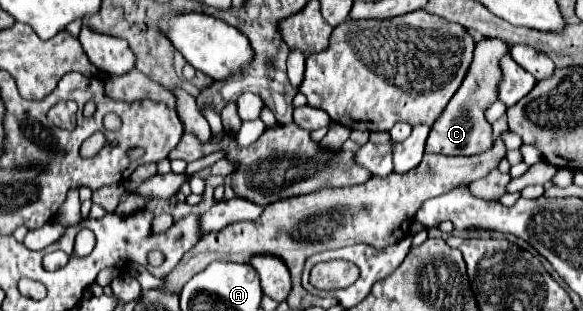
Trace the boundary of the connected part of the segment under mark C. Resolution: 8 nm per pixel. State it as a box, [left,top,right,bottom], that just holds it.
[426,38,508,156]

